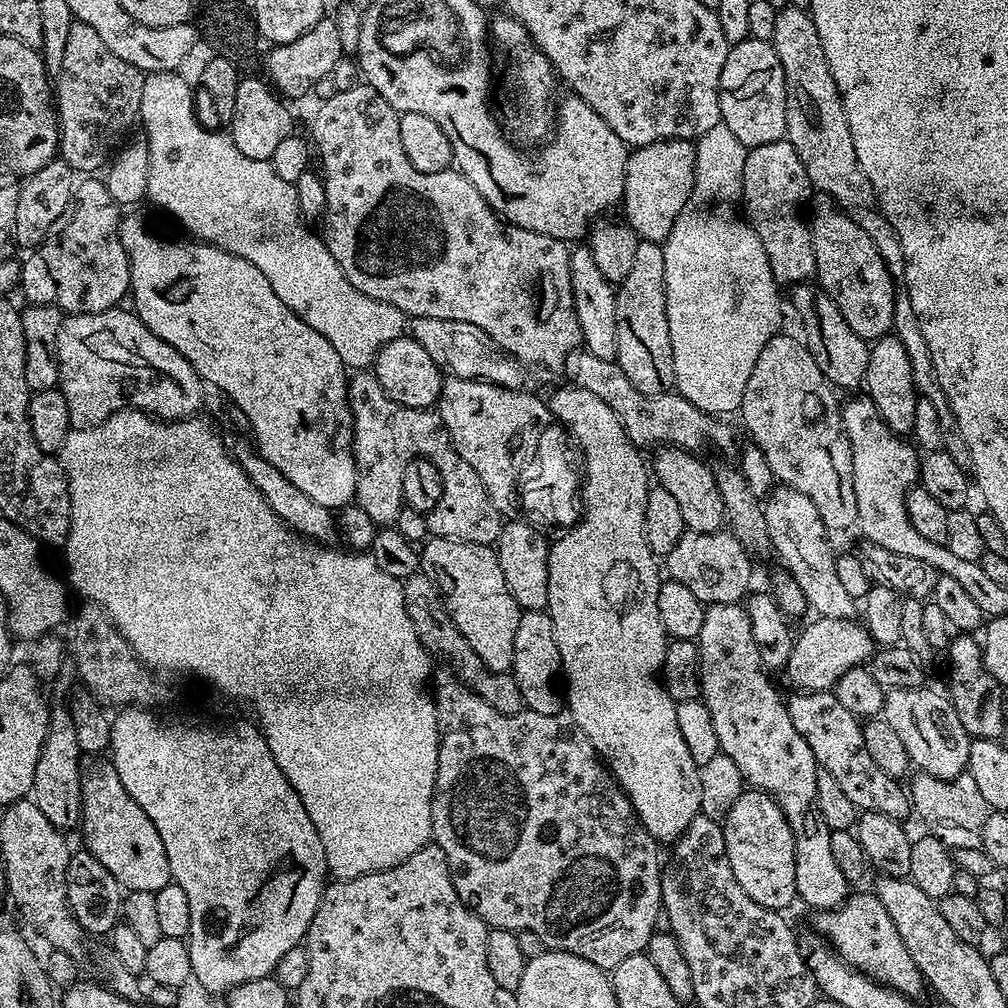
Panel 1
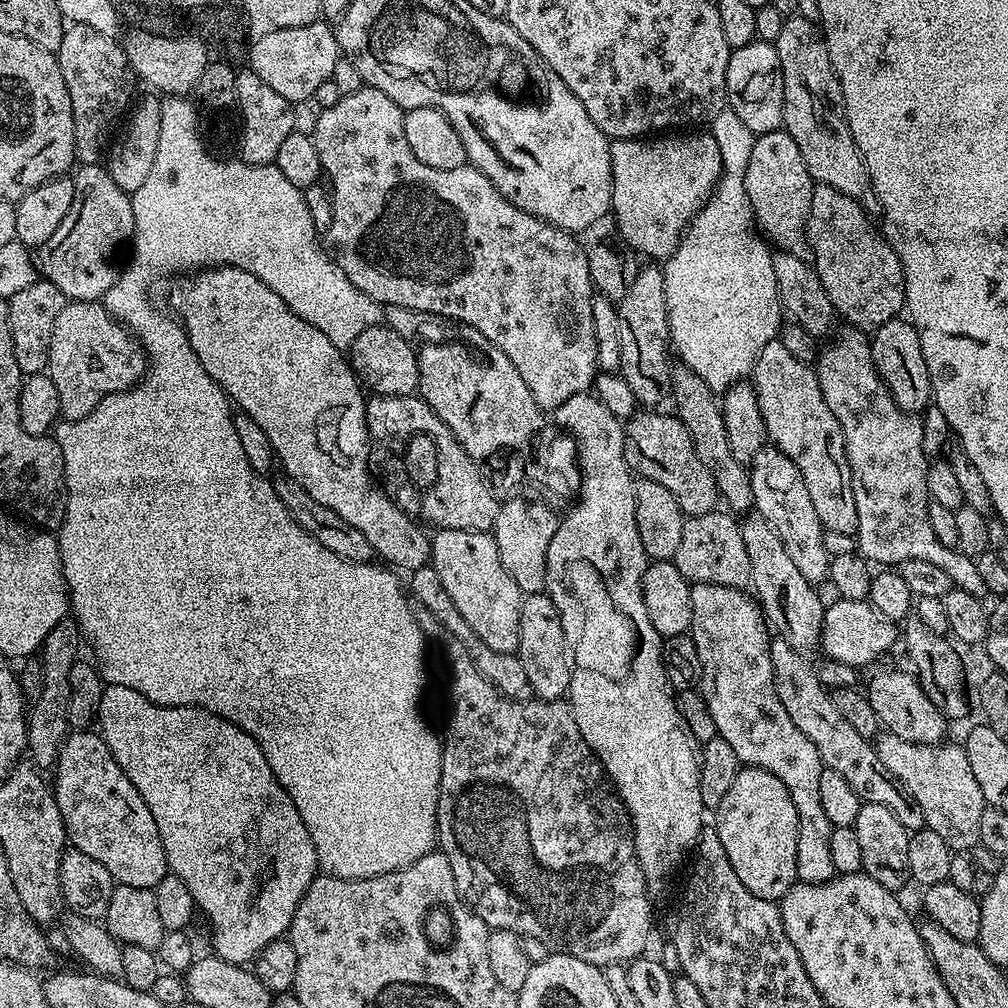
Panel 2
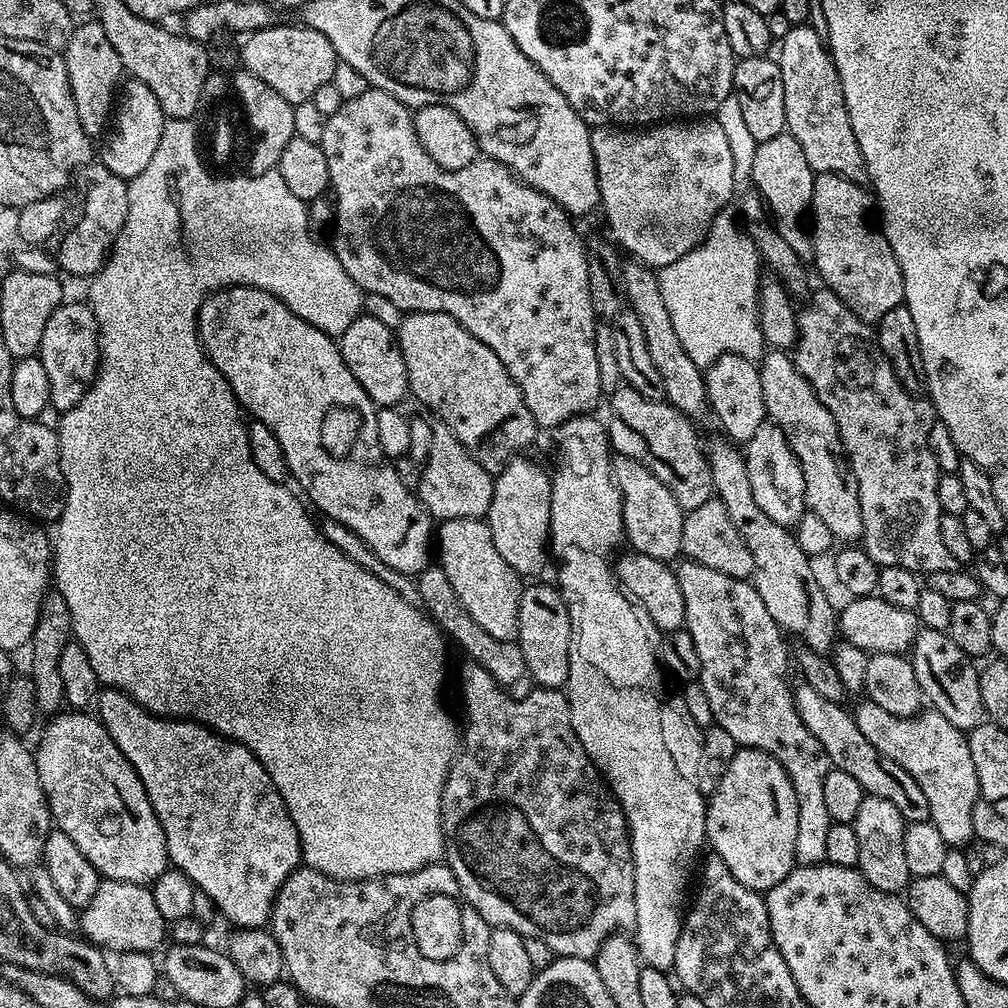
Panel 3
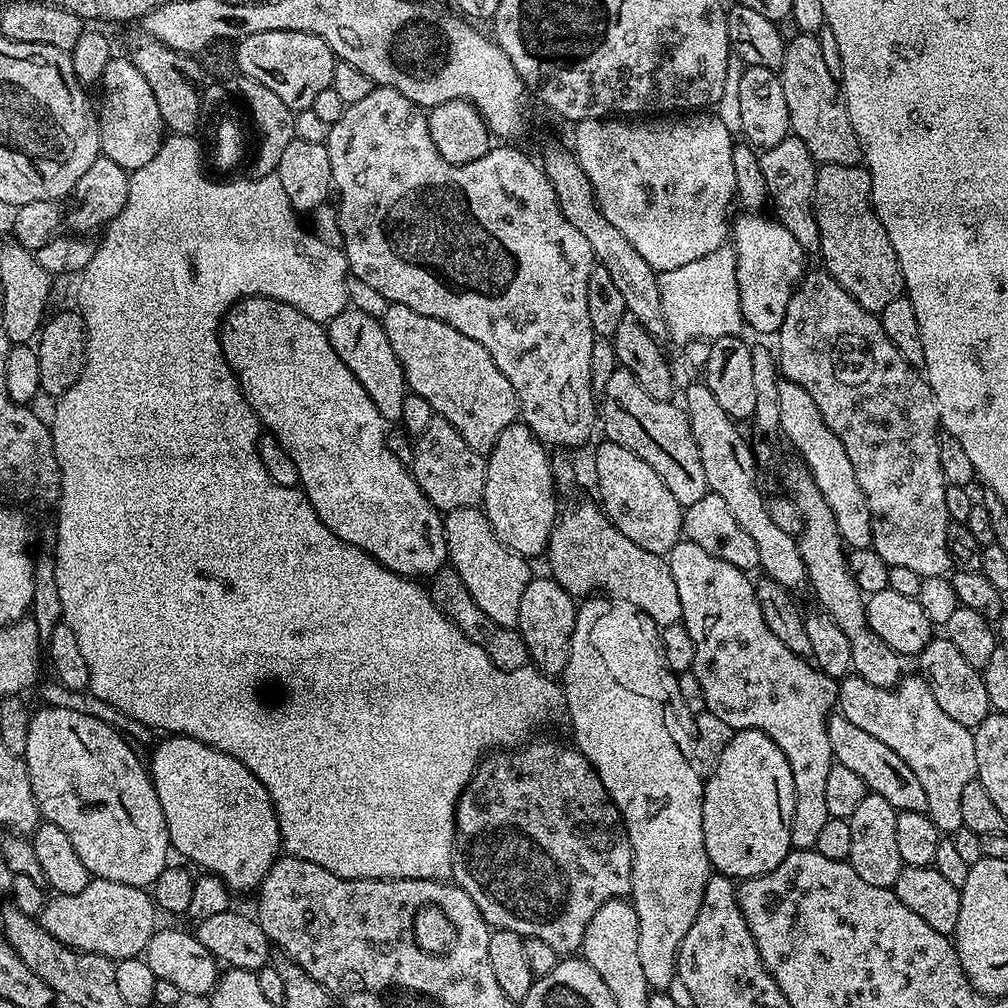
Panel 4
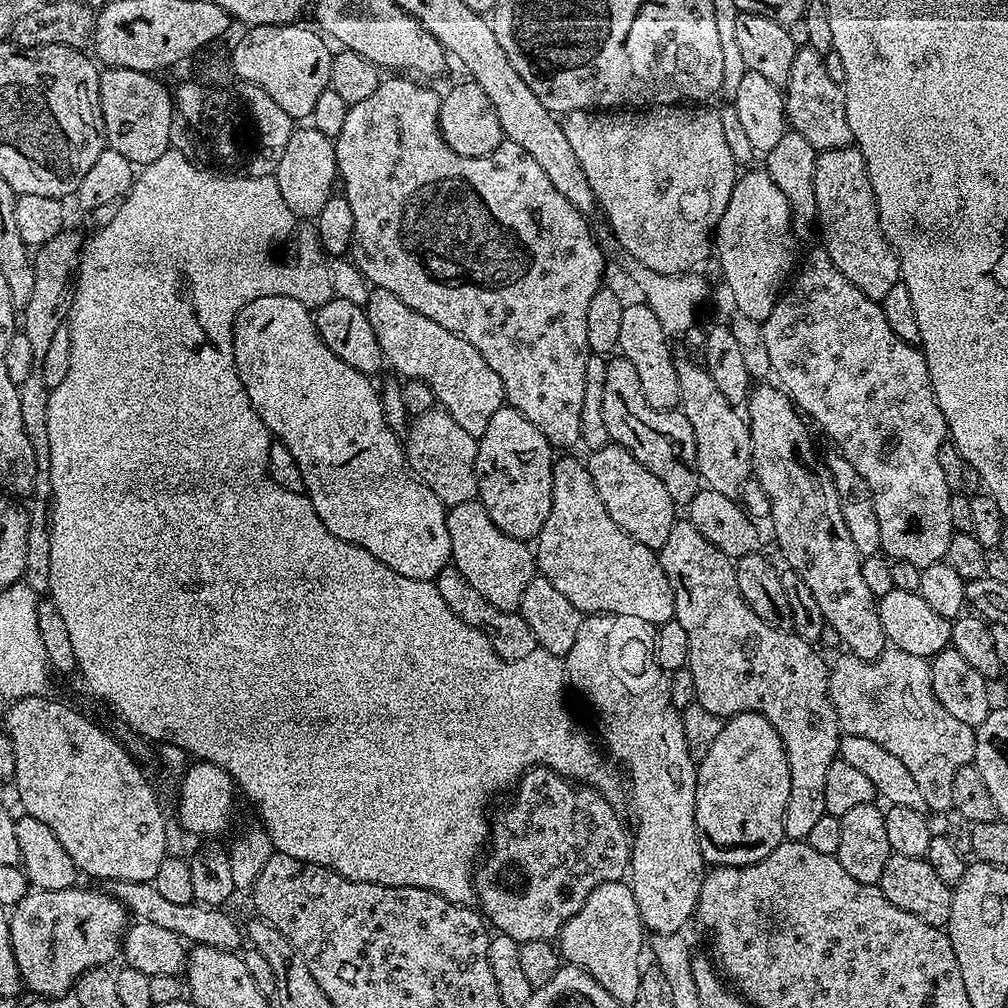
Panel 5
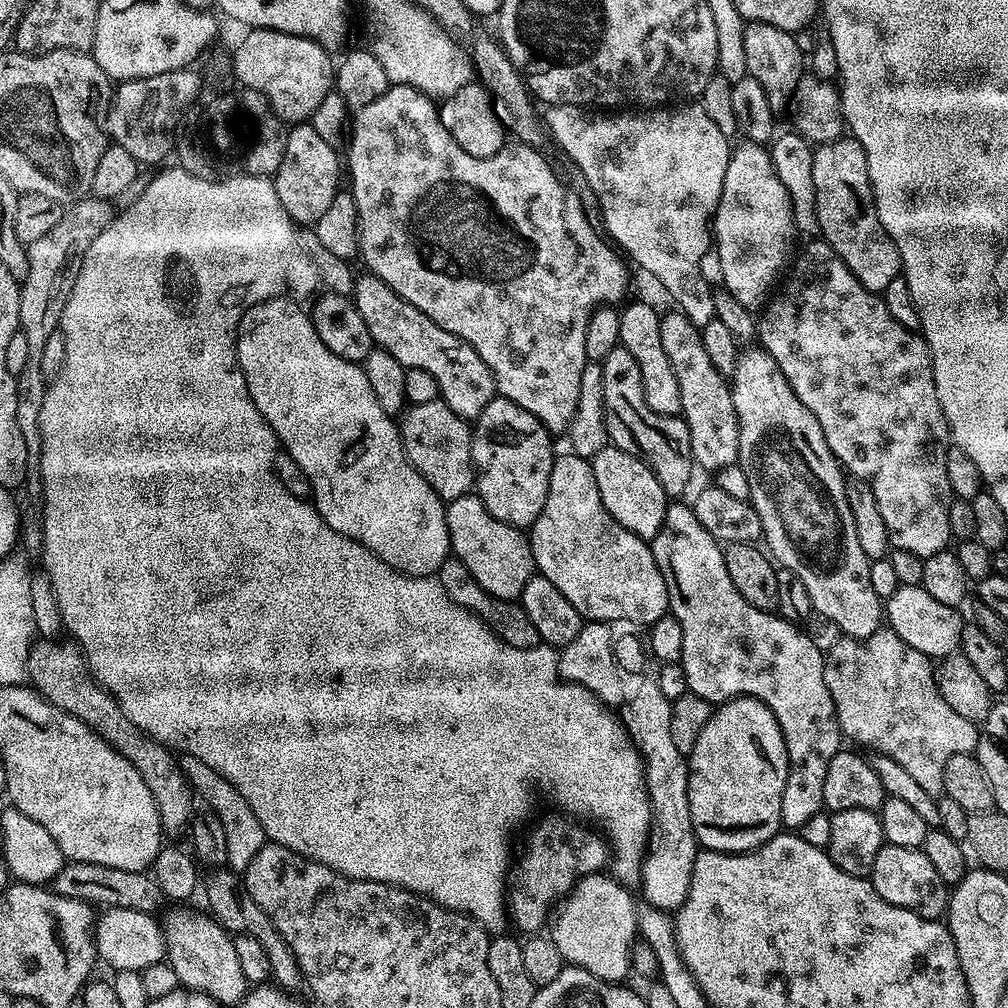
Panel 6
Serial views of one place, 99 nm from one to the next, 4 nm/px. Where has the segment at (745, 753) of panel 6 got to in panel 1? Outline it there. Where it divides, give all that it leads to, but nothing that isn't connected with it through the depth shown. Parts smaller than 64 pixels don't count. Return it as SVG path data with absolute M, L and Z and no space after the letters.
M745 790L730 806L722 822L726 854L730 858L730 870L738 878L738 886L758 902L766 906L784 910L791 900L797 899L794 882L794 834L790 822L782 814L773 796L759 790Z

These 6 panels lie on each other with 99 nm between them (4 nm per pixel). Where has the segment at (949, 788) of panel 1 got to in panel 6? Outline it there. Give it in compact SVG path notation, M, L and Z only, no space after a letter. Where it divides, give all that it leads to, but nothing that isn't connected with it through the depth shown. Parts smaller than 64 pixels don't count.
M884 626L880 631L870 634L865 640L841 639L841 644L832 644L824 655L824 677L836 707L836 717L840 731L848 736L861 749L869 748L869 753L892 758L926 790L926 794L939 797L944 791L942 770L954 754L975 753L976 743L980 741L980 728L972 724L962 714L946 706L946 698L936 685L934 664L929 657L922 655L914 646L906 646L898 634Z

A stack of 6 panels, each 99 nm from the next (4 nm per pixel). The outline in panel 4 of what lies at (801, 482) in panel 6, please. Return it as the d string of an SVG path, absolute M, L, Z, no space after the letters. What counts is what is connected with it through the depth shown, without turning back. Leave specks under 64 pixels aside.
M795 462L784 472L783 491L796 503L800 512L801 529L798 533L800 545L800 557L804 563L804 574L807 583L812 583L812 592L821 609L842 626L842 634L846 634L846 642L850 642L852 654L852 672L861 676L866 682L883 688L895 688L902 679L900 663L902 657L874 630L868 621L868 615L864 609L866 597L860 591L859 586L848 569L848 557L844 539L838 534L838 524L834 522L834 514L830 514L830 506L826 506L826 500L822 498L822 492L814 482L803 463Z

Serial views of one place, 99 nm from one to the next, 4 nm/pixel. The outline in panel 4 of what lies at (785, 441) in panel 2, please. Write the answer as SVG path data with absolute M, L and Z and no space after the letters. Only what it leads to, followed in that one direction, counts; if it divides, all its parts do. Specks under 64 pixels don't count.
M781 379L778 386L778 414L783 439L788 439L796 447L797 454L801 456L797 457L814 478L822 498L826 500L826 506L830 506L830 514L834 514L838 534L844 539L845 545L849 549L871 548L872 519L870 506L866 506L866 494L862 494L862 486L858 486L858 474L854 474L846 446L842 446L842 442L838 442L838 434L826 426L826 418L822 418L818 406L814 406L814 398L810 398L802 386Z

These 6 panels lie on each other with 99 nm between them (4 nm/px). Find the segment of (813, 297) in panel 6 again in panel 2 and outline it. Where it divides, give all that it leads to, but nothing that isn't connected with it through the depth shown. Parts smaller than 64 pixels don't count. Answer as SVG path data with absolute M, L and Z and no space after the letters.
M851 326L845 329L837 334L836 340L829 339L829 344L819 349L814 371L830 414L842 426L844 449L852 471L854 502L858 506L854 540L860 543L859 555L873 565L880 564L876 566L899 566L910 558L922 558L946 570L955 587L983 593L985 586L975 559L956 548L942 546L934 534L934 526L930 526L927 488L930 460L922 450L923 419L903 412L894 402L876 372L869 337Z

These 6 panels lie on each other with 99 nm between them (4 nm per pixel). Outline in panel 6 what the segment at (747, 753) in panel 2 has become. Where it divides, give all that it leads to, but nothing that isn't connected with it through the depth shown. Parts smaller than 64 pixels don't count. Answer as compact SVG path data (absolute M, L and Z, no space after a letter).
M684 502L669 503L666 510L666 518L662 522L662 526L658 530L658 534L650 542L652 553L654 554L654 562L658 562L658 570L662 570L662 578L666 582L666 590L668 591L668 606L670 615L678 618L679 624L682 625L682 658L681 666L684 667L686 674L686 682L688 683L688 691L694 693L698 698L706 698L709 704L719 706L726 700L733 699L737 696L752 696L756 700L761 700L766 707L774 714L774 718L778 718L778 726L784 735L786 742L786 750L788 751L788 777L786 778L786 786L782 790L782 818L781 825L788 830L798 830L806 822L810 822L810 818L821 815L824 808L824 799L822 798L822 786L826 783L826 766L830 766L830 758L834 758L836 752L841 751L842 733L840 731L840 723L836 717L836 707L832 701L830 690L826 686L826 678L824 677L824 655L822 648L819 648L806 633L803 627L797 626L795 623L789 622L783 616L775 611L763 612L758 606L754 606L750 602L746 602L746 598L742 598L742 594L738 594L738 590L734 590L734 582L730 582L730 573L726 571L726 562L724 561L724 549L720 541L714 539L706 530L706 526L702 526L702 522L698 522L698 518L693 514L691 507Z

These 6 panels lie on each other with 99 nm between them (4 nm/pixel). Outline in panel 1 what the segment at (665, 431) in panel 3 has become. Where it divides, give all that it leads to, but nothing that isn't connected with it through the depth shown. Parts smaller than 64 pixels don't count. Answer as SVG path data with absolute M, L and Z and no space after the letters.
M664 446L659 449L660 452L657 454L653 460L650 460L650 468L654 473L654 480L659 487L665 488L666 490L670 490L670 494L676 501L678 501L678 506L682 510L682 518L684 519L684 527L689 532L719 532L721 529L725 527L726 521L724 518L724 503L722 502L722 494L718 494L718 482L716 481L715 471L710 467L707 468L706 465L703 464L702 461L699 460L699 455L693 454L691 451L685 450L683 448L677 448L675 446Z

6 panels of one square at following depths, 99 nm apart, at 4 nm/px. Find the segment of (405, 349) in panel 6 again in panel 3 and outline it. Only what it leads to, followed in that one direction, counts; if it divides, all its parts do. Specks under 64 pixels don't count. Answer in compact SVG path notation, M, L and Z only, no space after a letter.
M410 312L395 329L396 341L406 362L406 374L411 395L417 396L435 419L441 420L448 429L468 448L474 459L490 473L499 473L509 460L519 457L520 452L538 433L538 426L522 398L522 390L510 378L506 366L498 362L498 354L490 350L474 334L461 326L450 314L441 312Z

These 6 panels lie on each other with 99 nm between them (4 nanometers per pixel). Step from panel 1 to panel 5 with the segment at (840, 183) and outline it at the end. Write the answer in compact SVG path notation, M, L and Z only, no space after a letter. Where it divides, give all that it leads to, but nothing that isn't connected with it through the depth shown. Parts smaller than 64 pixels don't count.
M807 46L797 47L794 54L794 66L790 70L790 78L784 92L784 114L788 118L791 131L802 134L810 146L816 148L817 153L826 150L838 150L839 148L849 147L853 143L850 122L846 122L846 98L841 81L836 80L828 73L825 57L819 56L816 51Z

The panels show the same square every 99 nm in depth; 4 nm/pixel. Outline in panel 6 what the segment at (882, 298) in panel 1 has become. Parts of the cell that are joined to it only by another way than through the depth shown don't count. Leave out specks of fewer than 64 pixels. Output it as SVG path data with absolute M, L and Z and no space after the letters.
M845 134L839 140L831 140L828 144L819 145L814 151L814 202L818 214L819 235L823 243L829 244L836 252L836 257L858 278L858 282L868 292L883 294L886 286L901 275L898 246L886 234L882 222L878 218L878 210L872 193L870 174L866 166L866 150L851 135Z

